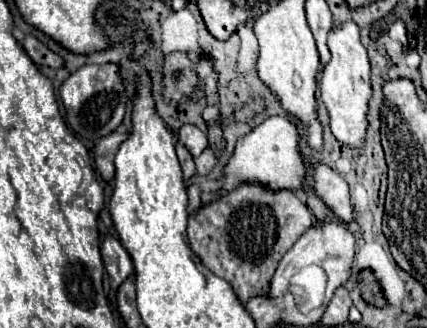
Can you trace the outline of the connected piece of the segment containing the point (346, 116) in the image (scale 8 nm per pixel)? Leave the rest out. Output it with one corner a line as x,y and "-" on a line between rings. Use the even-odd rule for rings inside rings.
346,22
342,26
334,26
328,34
328,48
332,52
330,64
324,68
320,90
322,102
330,114
330,128
338,142
348,148
362,148
366,144
368,132
368,102
372,98
372,82
370,82
370,62
366,56
366,48
360,42
360,32
354,22

